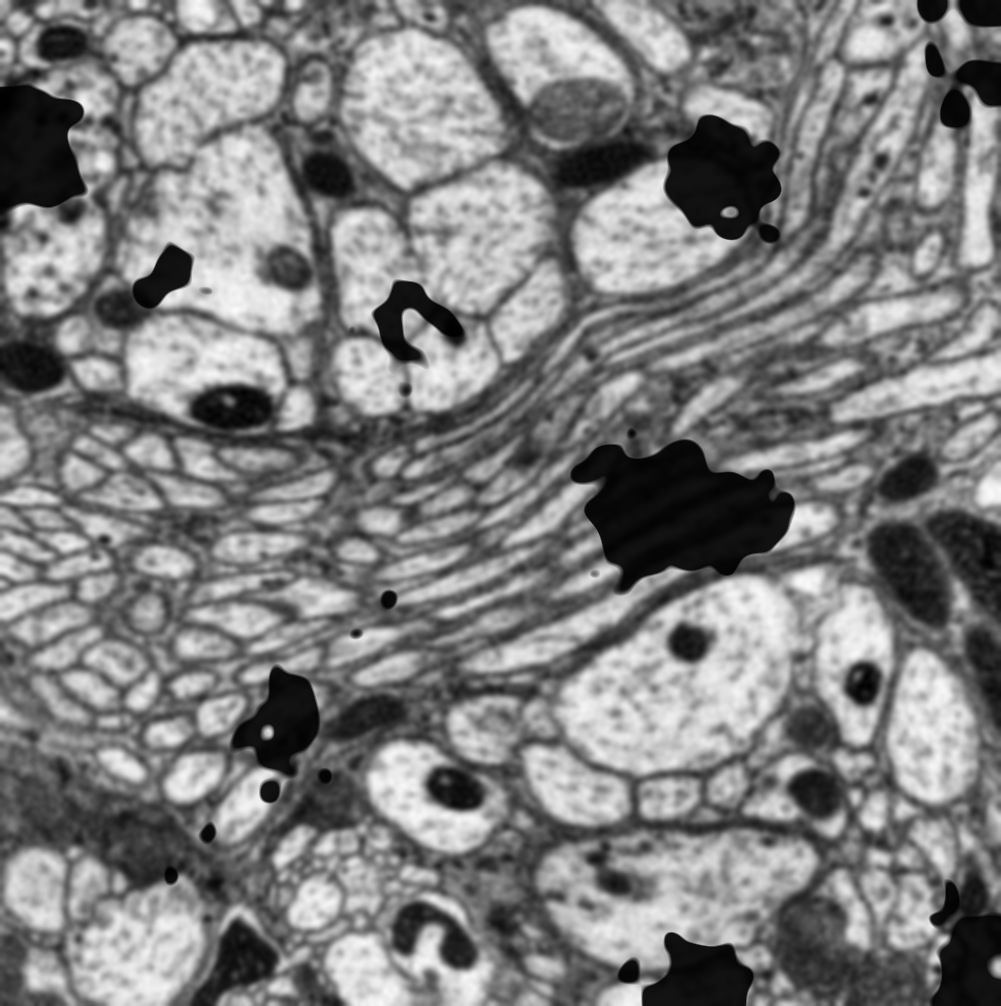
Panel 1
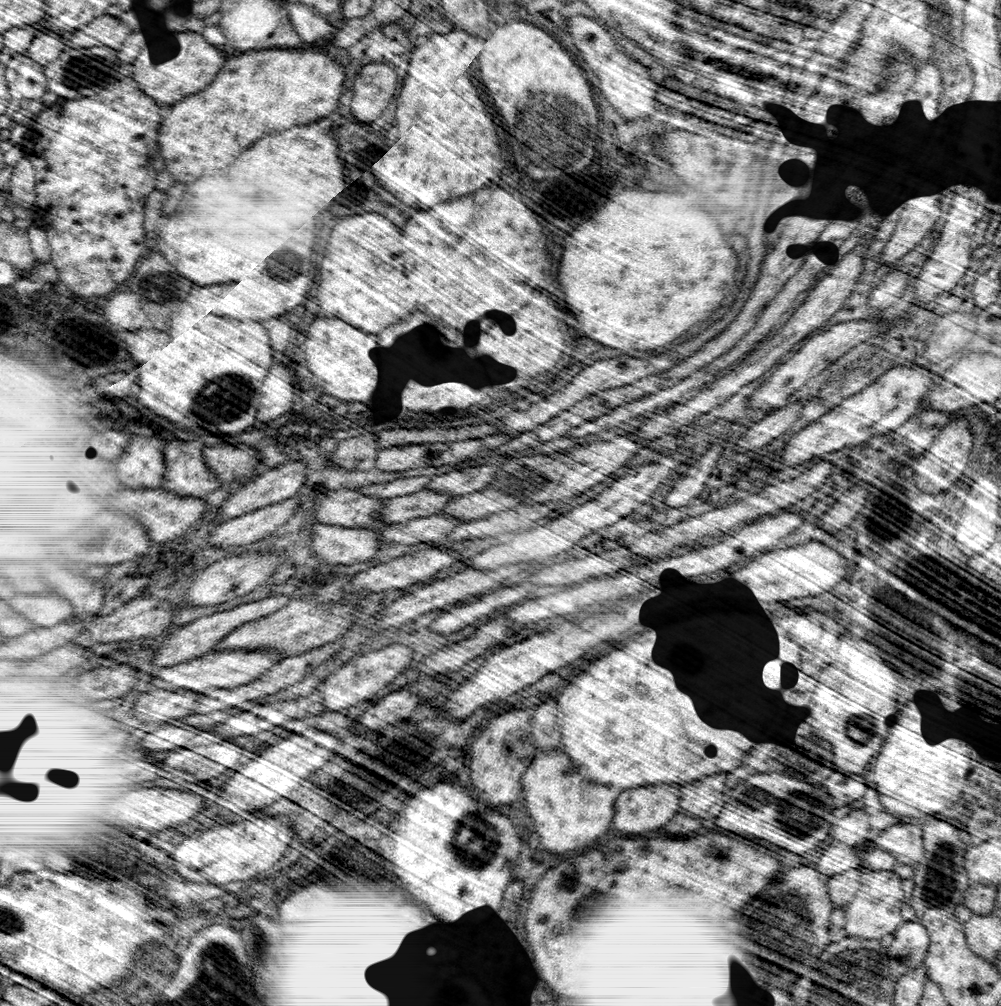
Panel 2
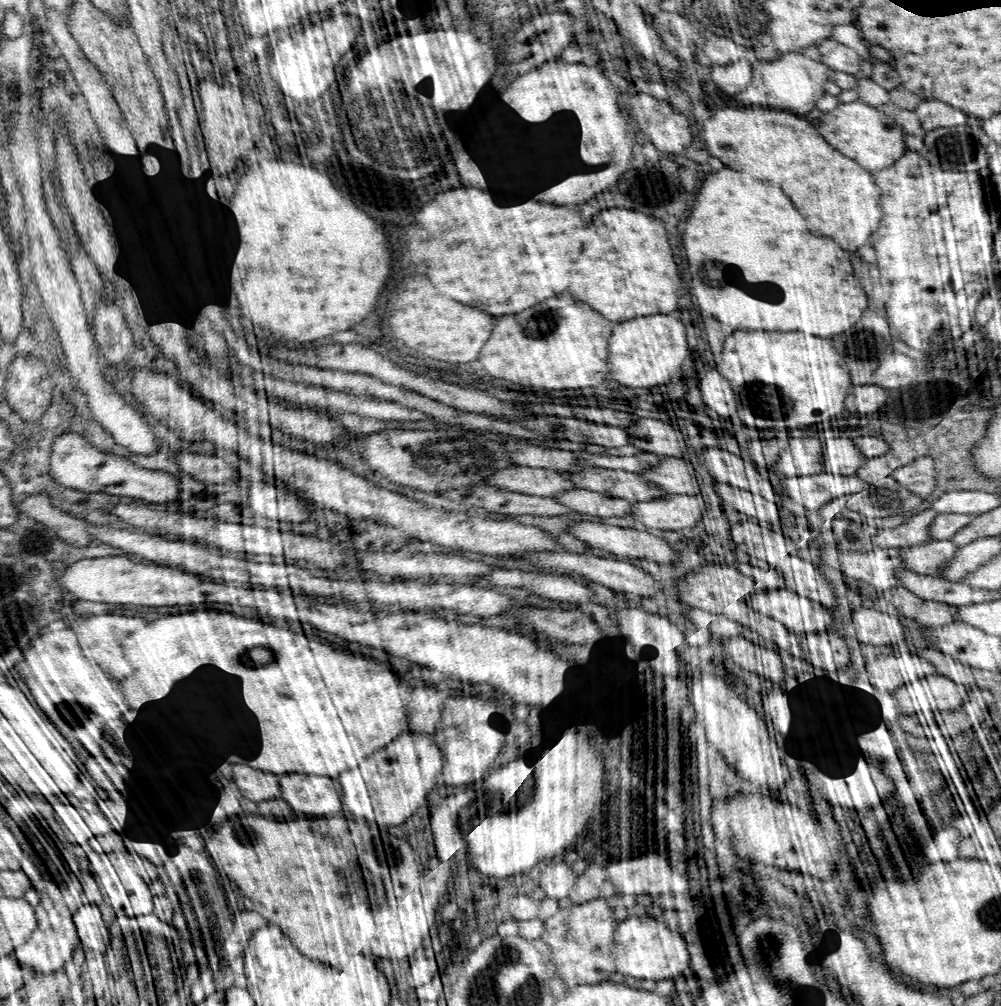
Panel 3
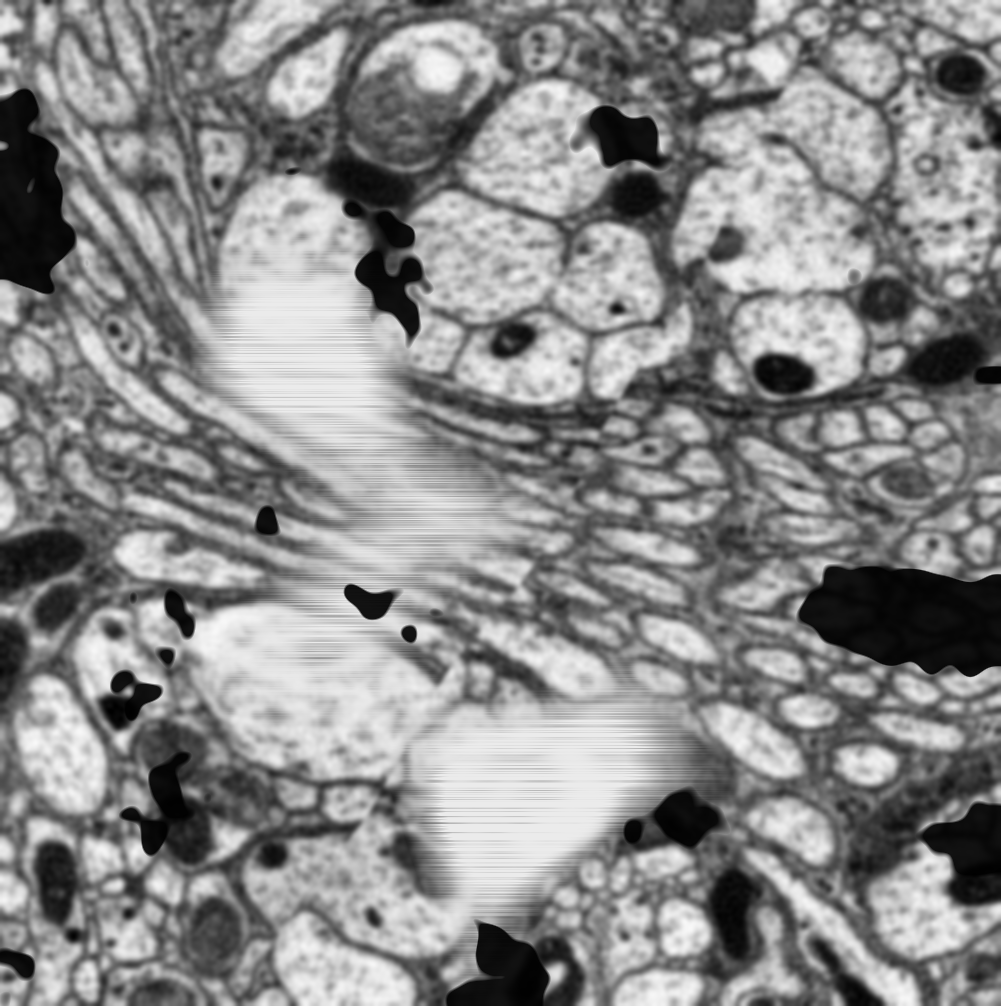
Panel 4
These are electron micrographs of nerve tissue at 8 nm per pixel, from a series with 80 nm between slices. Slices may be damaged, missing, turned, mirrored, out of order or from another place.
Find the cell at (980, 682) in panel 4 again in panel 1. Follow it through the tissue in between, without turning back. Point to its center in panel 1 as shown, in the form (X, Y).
(86, 685)

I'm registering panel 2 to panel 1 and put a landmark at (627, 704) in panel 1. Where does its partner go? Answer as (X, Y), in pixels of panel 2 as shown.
(621, 713)

